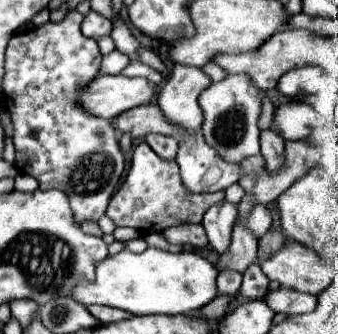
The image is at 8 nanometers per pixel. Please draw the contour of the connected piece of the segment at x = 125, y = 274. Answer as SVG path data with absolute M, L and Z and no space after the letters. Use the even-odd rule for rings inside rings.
M147 248L141 254L121 250L115 256L107 256L105 260L95 264L97 278L95 282L81 280L73 286L71 298L91 306L103 304L127 310L135 316L143 314L191 314L201 306L211 302L217 296L217 268L197 252L165 252L159 248ZM185 308L185 312L179 312Z

